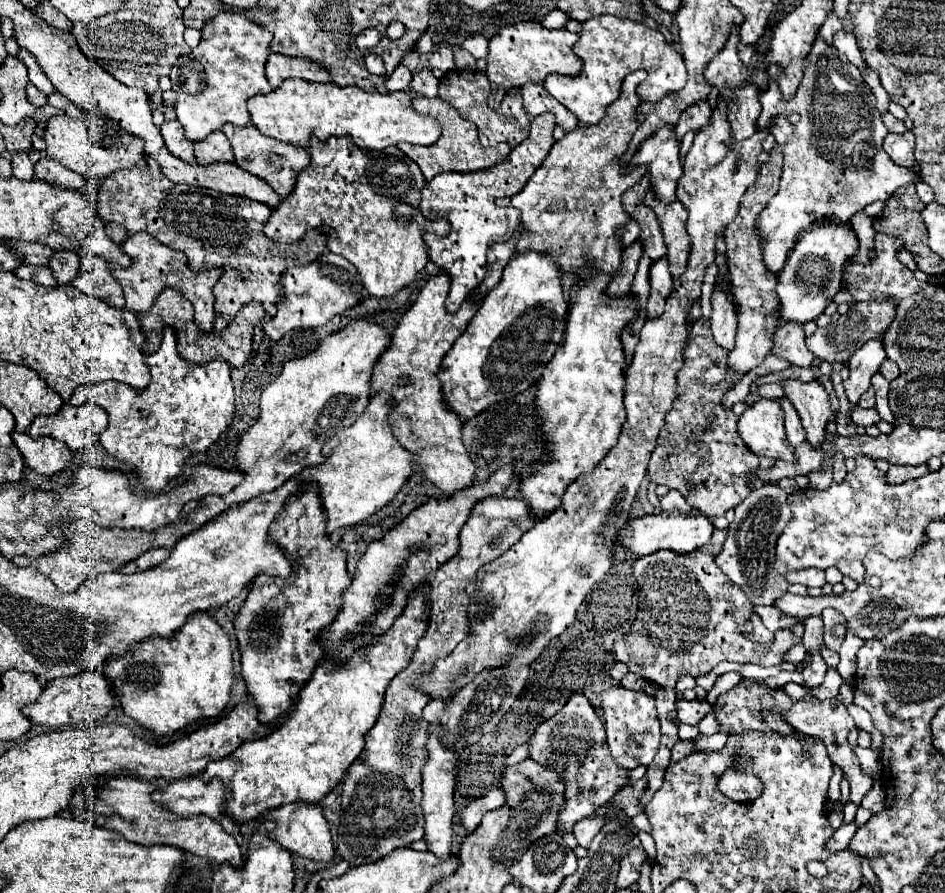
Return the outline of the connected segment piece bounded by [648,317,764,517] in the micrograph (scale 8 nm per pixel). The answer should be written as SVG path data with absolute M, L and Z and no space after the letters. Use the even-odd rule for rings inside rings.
M700 317L690 327L690 339L684 347L684 365L676 375L678 395L674 407L666 413L664 429L648 465L648 475L654 483L680 491L694 509L708 517L724 515L742 503L754 487L764 485L760 479L754 479L758 457L738 439L738 417L732 409L722 407L724 393L732 389L726 355L728 353L714 343L708 319ZM686 479L694 483L694 491L686 491Z

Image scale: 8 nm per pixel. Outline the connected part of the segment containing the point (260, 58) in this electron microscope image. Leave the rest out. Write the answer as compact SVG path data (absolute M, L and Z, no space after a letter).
M220 11L214 19L206 21L198 47L180 57L170 73L172 91L176 93L174 109L188 141L196 143L206 139L226 123L234 123L238 127L248 125L250 113L246 109L246 101L254 95L266 95L272 91L264 75L270 41L272 35L242 13Z

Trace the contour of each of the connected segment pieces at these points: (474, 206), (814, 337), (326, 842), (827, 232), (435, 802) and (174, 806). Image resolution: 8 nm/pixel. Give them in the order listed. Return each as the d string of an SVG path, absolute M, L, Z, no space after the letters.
M544 113L540 117L532 119L530 135L524 143L512 149L506 161L478 171L478 173L440 173L436 175L426 187L422 189L422 201L420 201L420 211L426 219L436 221L436 219L448 219L451 231L454 233L464 233L464 231L474 231L482 235L484 239L490 241L490 246L498 241L508 239L520 223L518 211L512 207L498 207L494 203L496 195L516 195L522 191L530 175L542 165L546 155L550 153L554 145L552 129L554 129L554 115Z
M892 299L876 301L876 303L866 303L866 301L854 303L850 307L850 311L846 315L842 315L836 323L832 323L824 329L818 327L810 337L806 337L806 345L816 355L816 359L820 359L820 361L848 363L850 355L856 349L860 349L866 341L880 339L886 333L886 327L890 327L892 321L894 321L894 303L892 303Z
M292 803L292 805L284 805L284 807L278 807L274 811L264 813L264 817L260 817L260 821L264 821L264 819L274 819L278 823L276 831L270 833L270 837L274 841L278 841L282 847L286 847L288 851L292 851L300 857L306 857L306 859L322 861L322 863L330 863L334 859L334 845L332 845L330 825L328 825L320 805Z
M822 223L804 231L798 237L798 243L790 251L786 259L784 271L778 275L778 297L780 297L780 319L784 323L798 323L806 325L824 313L828 303L840 291L842 285L842 269L846 259L858 253L858 239L854 229L846 227L844 223Z
M434 723L430 725L432 733L428 737L428 761L424 765L422 771L422 815L424 815L424 841L428 845L428 851L434 853L438 859L448 859L450 853L450 845L452 845L452 819L454 819L454 785L456 785L456 751L446 749L440 743L440 725Z
M178 779L166 785L162 791L152 795L154 801L166 803L166 807L174 815L192 817L192 815L208 815L220 821L224 813L224 785L214 779L208 785L198 779Z

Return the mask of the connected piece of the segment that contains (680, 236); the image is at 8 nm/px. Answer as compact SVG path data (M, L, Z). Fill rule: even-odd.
M652 193L644 197L644 203L652 207L652 211L658 215L662 237L668 247L668 267L672 277L682 277L686 271L688 251L690 251L690 237L686 233L686 215L688 211L682 207L680 201L674 203L662 203Z

